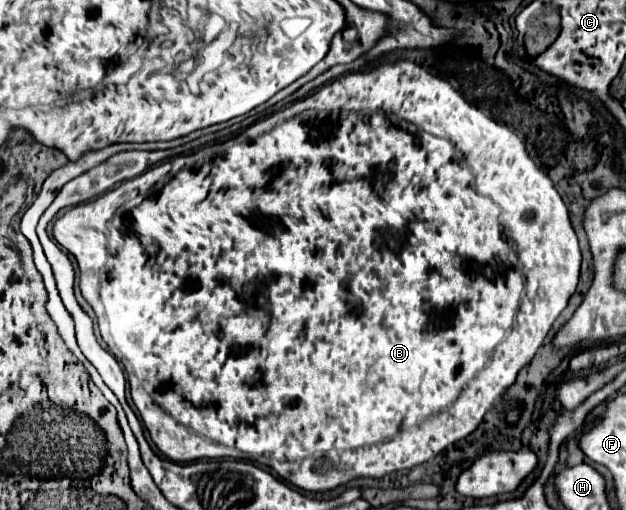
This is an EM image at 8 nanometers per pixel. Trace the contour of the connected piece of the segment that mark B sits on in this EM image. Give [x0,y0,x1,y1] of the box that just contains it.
[54,61,582,493]

